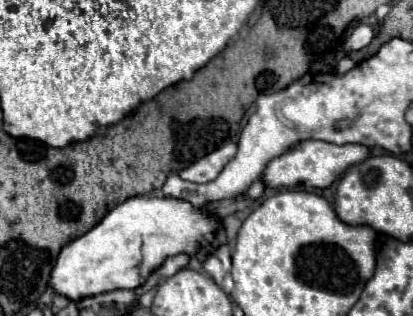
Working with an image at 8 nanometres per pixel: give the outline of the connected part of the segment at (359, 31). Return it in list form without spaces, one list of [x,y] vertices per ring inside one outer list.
[[[359,24],[355,26],[355,30],[349,34],[349,38],[345,40],[343,46],[347,46],[347,52],[355,52],[355,50],[361,50],[365,48],[373,38],[373,30],[369,24]]]

